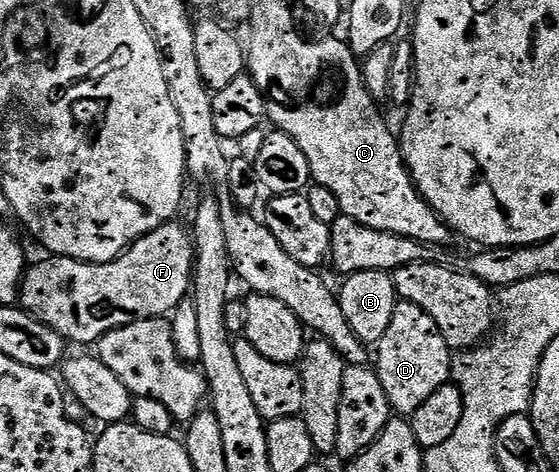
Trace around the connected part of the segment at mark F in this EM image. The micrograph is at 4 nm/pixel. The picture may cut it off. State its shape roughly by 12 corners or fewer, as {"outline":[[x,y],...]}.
{"outline":[[173,219],[114,261],[53,256],[18,301],[69,342],[164,317],[193,288]]}

